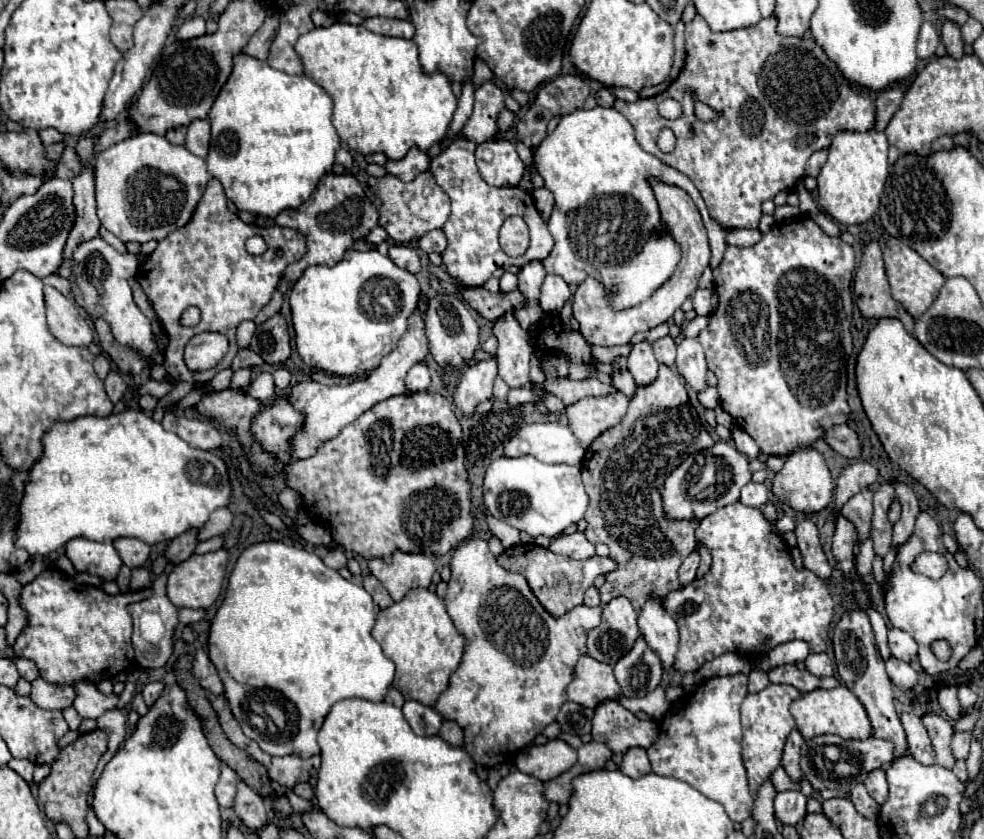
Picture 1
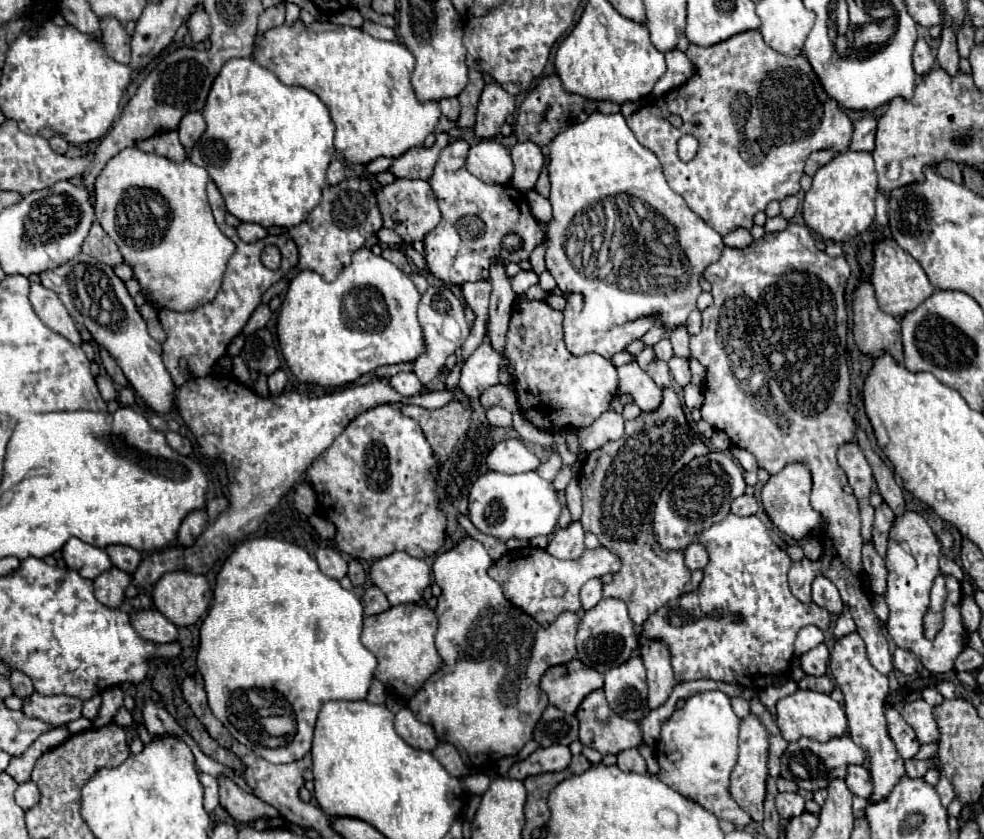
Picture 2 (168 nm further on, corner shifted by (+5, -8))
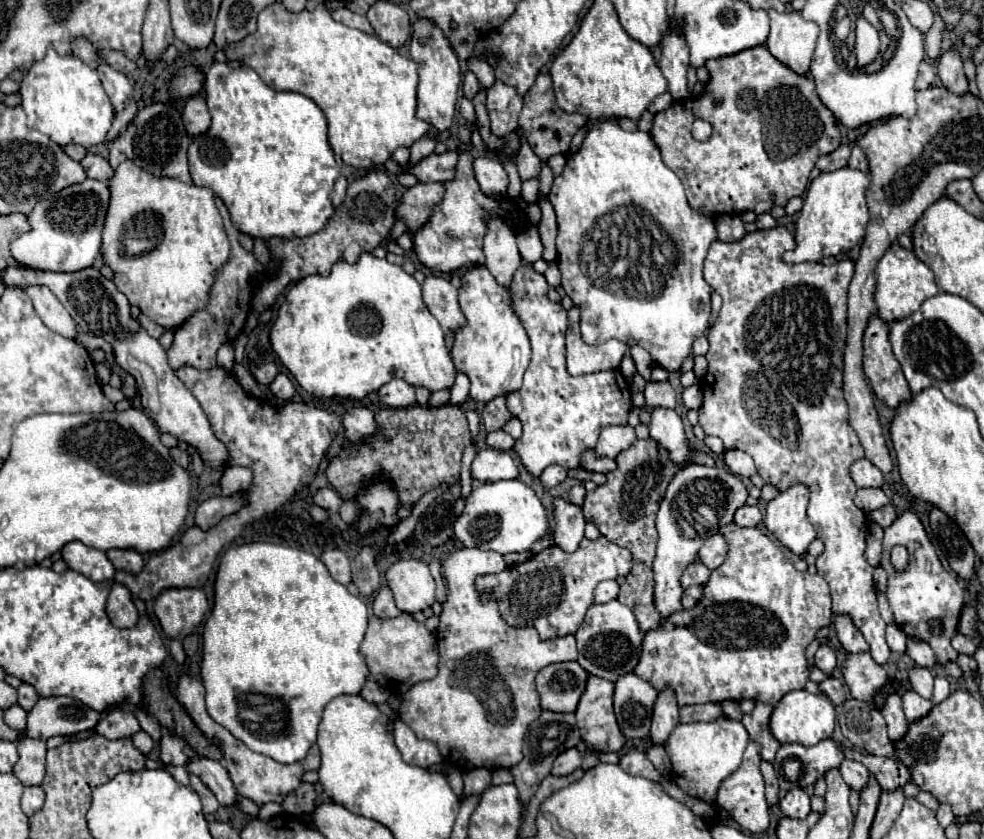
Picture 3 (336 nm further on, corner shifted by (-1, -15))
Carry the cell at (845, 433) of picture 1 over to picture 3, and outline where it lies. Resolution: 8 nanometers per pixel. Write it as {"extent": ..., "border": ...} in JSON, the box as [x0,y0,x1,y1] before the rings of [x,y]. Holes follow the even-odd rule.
{"extent":[852,459,884,487],"border":[[[858,459],[852,463],[852,479],[856,487],[882,487],[884,475],[868,459]]]}

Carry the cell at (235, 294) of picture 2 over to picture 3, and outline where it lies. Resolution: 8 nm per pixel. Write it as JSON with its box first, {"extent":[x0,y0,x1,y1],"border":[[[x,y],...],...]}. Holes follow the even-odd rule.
{"extent":[168,199,276,369],"border":[[[216,199],[216,207],[224,219],[224,229],[226,229],[226,235],[230,239],[230,257],[228,261],[216,271],[216,277],[214,277],[214,285],[210,289],[210,299],[206,303],[204,309],[200,309],[194,317],[190,317],[180,329],[176,329],[174,333],[174,343],[172,347],[168,349],[168,363],[172,369],[180,369],[184,365],[190,365],[190,367],[196,367],[196,369],[212,369],[216,367],[216,351],[220,345],[224,343],[232,343],[242,327],[244,327],[244,321],[246,321],[246,315],[250,311],[250,301],[252,301],[252,283],[250,283],[250,277],[254,273],[272,273],[276,271],[276,263],[270,261],[266,267],[260,265],[252,253],[244,251],[238,243],[238,231],[236,227],[232,225],[230,221],[230,215],[228,215],[228,209],[224,207],[224,203],[220,199]]]}

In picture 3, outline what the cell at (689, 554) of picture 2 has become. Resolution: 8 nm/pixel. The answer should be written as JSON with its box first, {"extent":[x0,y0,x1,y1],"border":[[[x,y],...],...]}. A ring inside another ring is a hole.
{"extent":[700,533,728,569],"border":[[[716,533],[712,537],[708,537],[700,549],[700,561],[708,567],[708,569],[716,569],[724,563],[728,555],[728,543],[724,539],[724,535]]]}

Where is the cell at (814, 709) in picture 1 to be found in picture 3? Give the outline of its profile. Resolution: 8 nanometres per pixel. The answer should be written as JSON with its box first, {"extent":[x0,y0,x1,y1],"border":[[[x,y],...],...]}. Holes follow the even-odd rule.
{"extent":[770,689,834,745],"border":[[[806,689],[786,693],[770,715],[770,733],[780,743],[800,743],[800,745],[816,745],[822,739],[828,739],[834,731],[834,705],[820,695],[812,695]]]}

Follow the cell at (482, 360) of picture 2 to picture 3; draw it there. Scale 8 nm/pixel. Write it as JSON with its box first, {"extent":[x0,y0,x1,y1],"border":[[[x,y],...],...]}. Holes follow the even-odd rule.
{"extent":[452,265,532,403],"border":[[[474,265],[462,275],[458,303],[466,317],[466,325],[456,331],[452,361],[458,371],[468,375],[470,397],[478,403],[488,403],[494,397],[518,391],[532,359],[532,347],[520,317],[512,309],[510,291],[498,285],[484,265]]]}

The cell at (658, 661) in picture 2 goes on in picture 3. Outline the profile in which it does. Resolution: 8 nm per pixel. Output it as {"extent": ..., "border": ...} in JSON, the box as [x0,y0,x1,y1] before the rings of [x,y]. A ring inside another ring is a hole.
{"extent":[650,689,680,745],"border":[[[668,689],[660,691],[656,705],[654,705],[654,715],[652,715],[652,729],[650,729],[652,743],[654,745],[666,745],[670,733],[680,723],[678,719],[680,719],[678,705],[676,705],[672,691],[668,691]]]}

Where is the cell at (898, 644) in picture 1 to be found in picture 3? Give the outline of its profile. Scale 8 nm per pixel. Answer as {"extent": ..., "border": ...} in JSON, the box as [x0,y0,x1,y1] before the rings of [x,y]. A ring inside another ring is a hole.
{"extent":[910,667,934,699],"border":[[[914,667],[910,669],[910,685],[912,689],[924,697],[924,699],[930,699],[930,695],[933,692],[934,675],[930,673],[930,669],[926,667]]]}

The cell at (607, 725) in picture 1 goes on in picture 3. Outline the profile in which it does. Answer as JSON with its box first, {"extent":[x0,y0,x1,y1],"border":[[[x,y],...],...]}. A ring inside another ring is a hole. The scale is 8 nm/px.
{"extent":[574,675,624,753],"border":[[[588,675],[586,689],[580,697],[580,703],[574,711],[576,723],[580,733],[584,735],[590,727],[598,725],[608,733],[608,751],[618,753],[624,745],[624,735],[616,723],[614,711],[612,711],[612,695],[614,695],[614,683],[596,675]]]}

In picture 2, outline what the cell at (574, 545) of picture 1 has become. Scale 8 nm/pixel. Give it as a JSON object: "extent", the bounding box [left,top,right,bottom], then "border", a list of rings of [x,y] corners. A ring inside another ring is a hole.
{"extent":[546,522,584,560],"border":[[[572,522],[566,530],[556,530],[546,552],[558,560],[578,560],[584,552],[584,530],[580,522]]]}

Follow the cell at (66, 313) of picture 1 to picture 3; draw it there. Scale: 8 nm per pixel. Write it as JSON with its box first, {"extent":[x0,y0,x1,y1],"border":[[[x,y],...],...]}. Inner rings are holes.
{"extent":[26,285,76,339],"border":[[[34,285],[34,287],[28,287],[26,293],[32,299],[36,313],[40,315],[42,323],[48,329],[52,329],[52,331],[56,331],[68,339],[76,337],[74,319],[70,317],[70,313],[64,309],[64,305],[58,301],[58,297],[48,287]]]}

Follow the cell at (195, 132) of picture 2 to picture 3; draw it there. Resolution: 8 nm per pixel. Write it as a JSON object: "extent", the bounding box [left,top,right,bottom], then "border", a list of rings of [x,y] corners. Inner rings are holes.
{"extent":[182,95,210,135],"border":[[[194,95],[186,101],[182,119],[184,119],[186,131],[190,135],[200,135],[210,127],[210,113],[208,113],[208,107],[206,107],[206,101],[202,95]]]}

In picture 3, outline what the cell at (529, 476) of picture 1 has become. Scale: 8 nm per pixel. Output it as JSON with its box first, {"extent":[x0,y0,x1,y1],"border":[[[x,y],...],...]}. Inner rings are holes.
{"extent":[454,481,550,555],"border":[[[522,481],[480,483],[464,499],[464,513],[454,523],[454,535],[464,547],[496,551],[500,555],[528,551],[548,529],[550,517],[540,497]]]}

